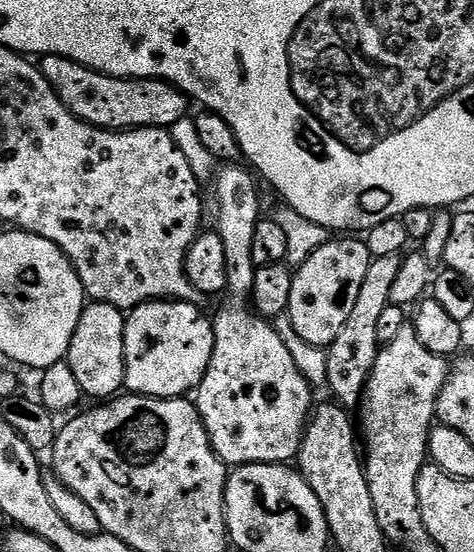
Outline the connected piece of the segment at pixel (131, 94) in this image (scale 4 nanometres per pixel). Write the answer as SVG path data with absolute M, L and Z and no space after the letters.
M45 56L38 61L45 82L61 98L61 102L79 120L95 128L130 130L133 128L171 129L178 120L188 119L189 101L185 93L163 80L122 80L106 76L60 56Z

